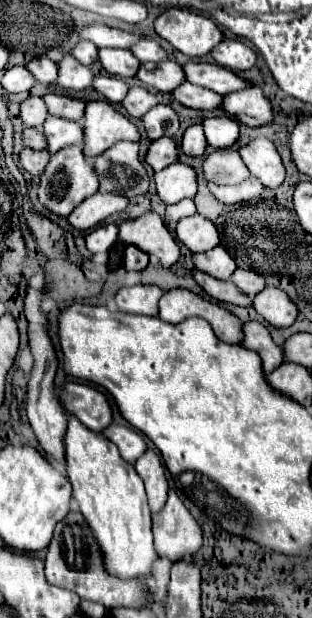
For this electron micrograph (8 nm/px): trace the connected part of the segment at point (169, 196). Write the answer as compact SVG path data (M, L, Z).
M172 163L170 167L158 171L154 175L156 193L166 205L178 203L180 199L194 197L198 191L196 169L186 163Z

